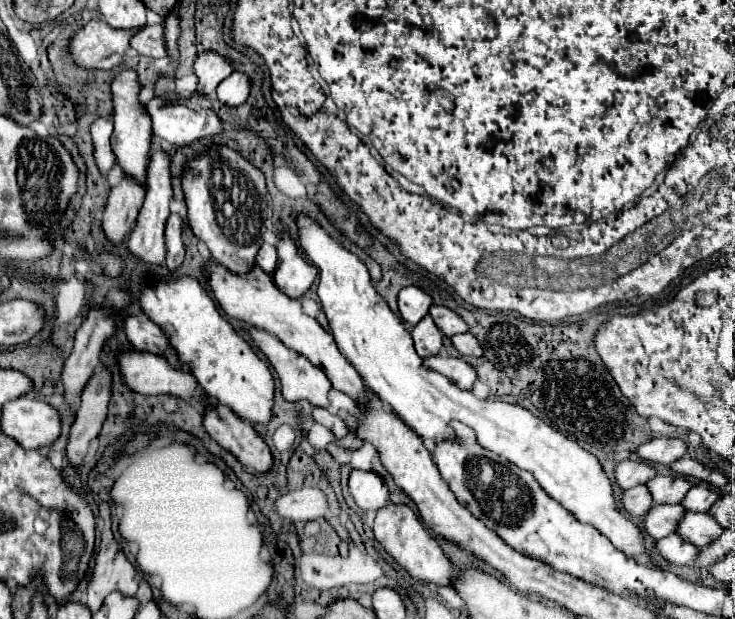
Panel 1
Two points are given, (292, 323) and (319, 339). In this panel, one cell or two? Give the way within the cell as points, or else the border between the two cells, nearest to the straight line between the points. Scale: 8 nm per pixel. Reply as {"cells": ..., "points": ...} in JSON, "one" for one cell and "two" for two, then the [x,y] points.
{"cells":"one","points":[[305,332]]}

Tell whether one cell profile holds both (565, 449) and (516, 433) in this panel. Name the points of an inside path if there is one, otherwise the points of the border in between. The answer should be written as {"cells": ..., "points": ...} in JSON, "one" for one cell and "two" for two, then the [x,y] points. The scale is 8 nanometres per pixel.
{"cells":"one","points":[[534,438]]}

